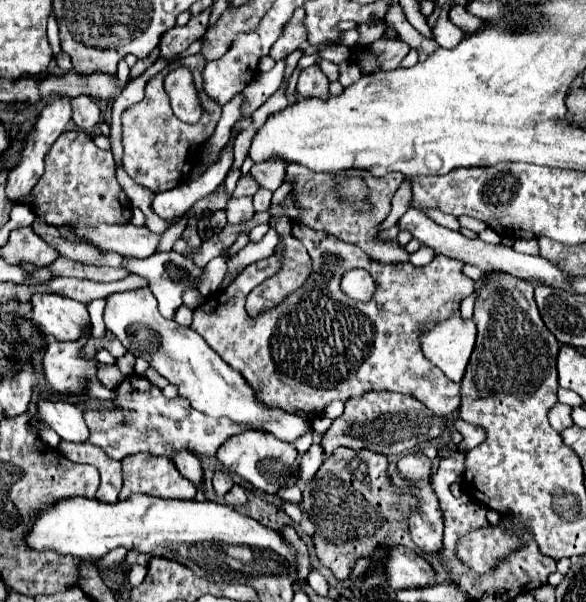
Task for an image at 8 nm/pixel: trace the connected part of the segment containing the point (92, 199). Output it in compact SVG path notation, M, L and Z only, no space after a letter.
M80 129L62 133L44 157L46 171L36 185L32 211L36 217L64 231L64 223L108 223L124 225L132 217L132 205L116 181L114 157L94 145L92 137Z

